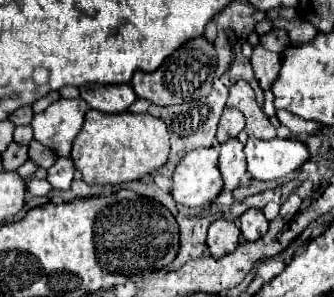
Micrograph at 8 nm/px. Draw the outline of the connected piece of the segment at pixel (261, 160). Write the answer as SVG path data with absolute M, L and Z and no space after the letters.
M248 138L244 146L248 174L254 180L280 180L290 176L308 160L308 150L300 140L272 138L268 142Z

